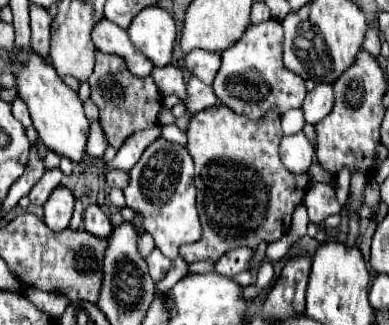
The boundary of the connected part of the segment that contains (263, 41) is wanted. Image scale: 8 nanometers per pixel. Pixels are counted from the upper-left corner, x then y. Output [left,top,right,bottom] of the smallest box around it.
[212,19,306,119]

